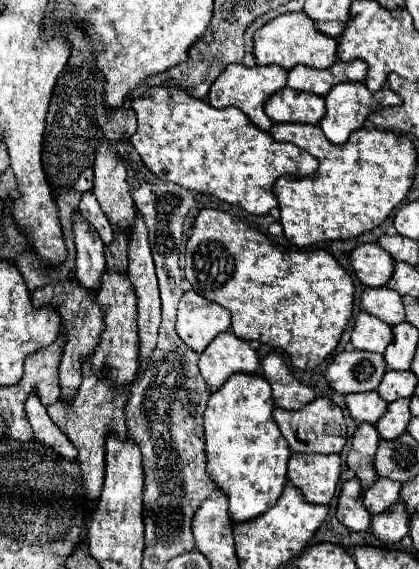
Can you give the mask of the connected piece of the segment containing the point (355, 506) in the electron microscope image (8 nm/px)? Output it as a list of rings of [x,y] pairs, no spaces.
[[[357,478],[345,482],[339,492],[337,502],[337,520],[353,532],[363,532],[369,528],[371,516],[367,514],[363,500],[361,500],[361,484]]]

